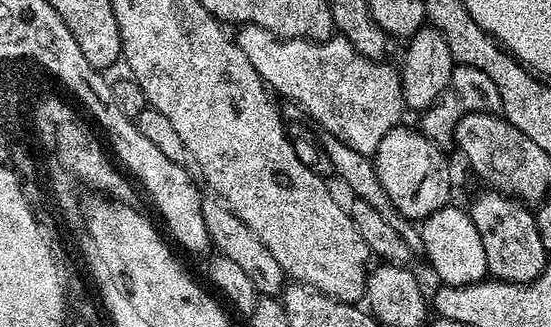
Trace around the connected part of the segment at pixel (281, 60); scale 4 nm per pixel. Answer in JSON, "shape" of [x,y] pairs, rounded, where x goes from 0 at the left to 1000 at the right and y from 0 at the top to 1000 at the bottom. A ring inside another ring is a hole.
{"shape":[[[443,76],[430,95],[436,95],[425,107],[430,138],[439,162],[446,162],[454,199],[468,211],[481,257],[494,272],[508,266],[519,300],[532,303],[541,324],[559,336],[559,352],[575,376],[575,391],[613,419],[615,431],[650,468],[681,477],[686,443],[693,443],[693,419],[701,419],[701,407],[708,407],[708,394],[721,388],[731,367],[726,361],[737,349],[737,330],[724,214],[717,202],[710,205],[702,187],[666,180],[628,116],[604,113],[574,131],[568,119],[508,119],[474,83]]]}

